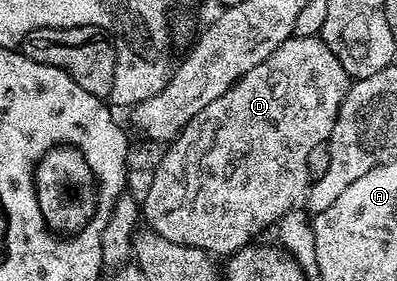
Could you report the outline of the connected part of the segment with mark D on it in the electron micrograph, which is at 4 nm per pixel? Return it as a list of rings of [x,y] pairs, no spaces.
[[[293,35],[289,40],[285,40],[270,57],[260,62],[260,66],[252,66],[252,70],[248,70],[248,74],[241,76],[234,87],[220,94],[216,102],[208,102],[208,106],[204,106],[204,110],[200,110],[200,114],[196,114],[192,122],[188,122],[188,126],[184,126],[184,130],[169,141],[167,148],[170,149],[163,154],[162,161],[159,162],[158,169],[155,170],[154,177],[151,178],[150,185],[146,188],[146,197],[141,197],[140,200],[140,216],[145,227],[160,234],[161,238],[168,238],[170,242],[198,247],[218,258],[220,256],[229,258],[246,245],[255,243],[261,237],[258,235],[265,228],[273,229],[282,219],[282,215],[291,211],[297,205],[294,204],[297,200],[299,203],[305,197],[312,183],[308,170],[308,154],[315,146],[326,144],[329,141],[334,119],[338,117],[338,111],[348,94],[351,83],[351,76],[344,70],[344,66],[340,66],[340,58],[336,58],[336,54],[332,54],[332,50],[328,50],[328,46],[318,36]]]

